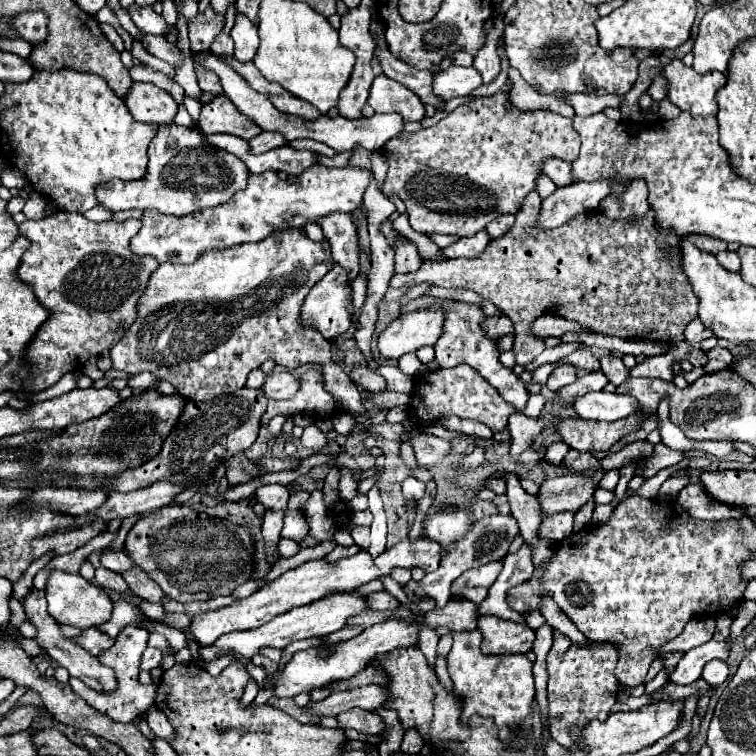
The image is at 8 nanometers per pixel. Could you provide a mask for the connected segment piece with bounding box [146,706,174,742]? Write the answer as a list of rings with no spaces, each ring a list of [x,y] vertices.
[[[152,706],[152,708],[146,712],[146,716],[148,716],[148,726],[152,728],[152,732],[154,732],[156,736],[160,736],[160,738],[164,738],[164,740],[168,740],[168,742],[174,740],[174,728],[170,726],[170,722],[168,722],[168,718],[166,718],[164,712],[160,712],[156,706]]]

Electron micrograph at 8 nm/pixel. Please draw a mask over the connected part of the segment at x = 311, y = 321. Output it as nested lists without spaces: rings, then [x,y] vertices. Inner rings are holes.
[[[332,266],[332,270],[310,290],[306,296],[302,310],[300,310],[300,324],[306,328],[318,330],[326,340],[334,340],[340,334],[344,334],[350,328],[350,314],[346,306],[350,304],[350,286],[348,286],[348,274],[342,266]]]

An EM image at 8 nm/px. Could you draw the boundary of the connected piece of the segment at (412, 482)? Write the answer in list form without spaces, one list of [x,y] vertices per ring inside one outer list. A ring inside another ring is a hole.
[[[406,478],[402,482],[402,494],[406,502],[420,502],[424,498],[424,490],[426,490],[426,484],[416,478]]]

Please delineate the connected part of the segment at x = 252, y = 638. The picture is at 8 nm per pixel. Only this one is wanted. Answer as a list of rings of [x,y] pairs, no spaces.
[[[346,592],[346,594],[332,594],[332,596],[326,596],[322,600],[316,600],[308,606],[302,606],[302,608],[296,608],[296,610],[290,610],[286,614],[280,614],[278,618],[274,618],[272,622],[260,626],[260,628],[252,628],[252,630],[244,630],[244,632],[234,632],[234,634],[226,634],[222,640],[218,638],[214,646],[208,646],[208,648],[200,648],[200,654],[202,654],[202,660],[204,662],[210,662],[214,658],[218,658],[218,654],[222,650],[234,650],[234,652],[240,652],[242,656],[246,658],[252,658],[254,654],[258,654],[260,648],[264,646],[272,646],[272,648],[284,648],[288,646],[290,642],[294,640],[302,640],[302,638],[312,638],[312,636],[326,636],[326,634],[332,634],[336,630],[342,630],[348,622],[348,618],[352,616],[358,616],[362,614],[364,610],[368,610],[368,602],[366,602],[366,596],[362,594],[356,594],[356,592]]]

